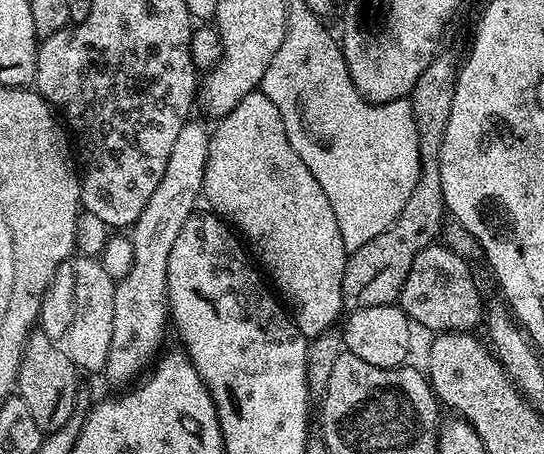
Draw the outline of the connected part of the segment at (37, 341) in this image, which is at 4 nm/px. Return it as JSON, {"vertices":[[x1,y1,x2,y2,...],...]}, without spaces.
{"vertices":[[41,331,31,332,21,355,16,391,18,397,28,406,32,421,35,421,43,433,50,434,62,428,75,414,78,378,80,373,75,363,70,361,46,334]]}

